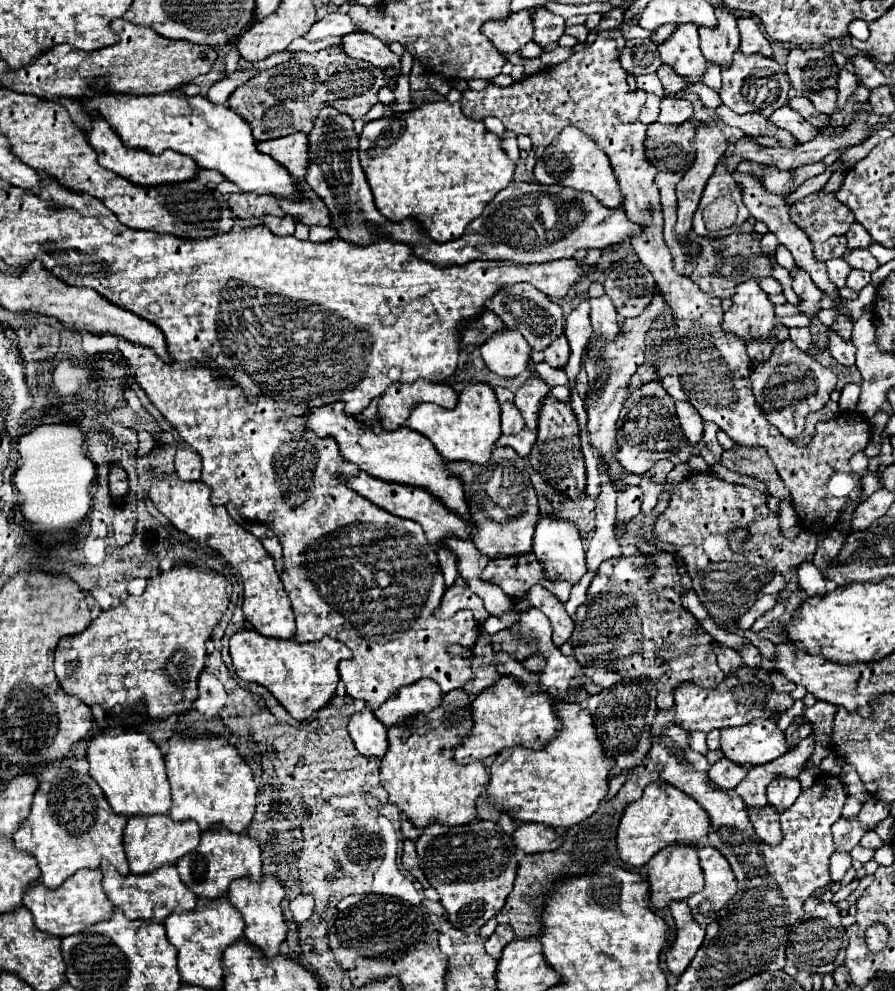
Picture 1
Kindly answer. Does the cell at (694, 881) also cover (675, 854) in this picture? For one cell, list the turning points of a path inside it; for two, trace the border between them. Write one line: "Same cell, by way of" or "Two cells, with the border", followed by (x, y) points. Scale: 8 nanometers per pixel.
Same cell, by way of (682, 869)

